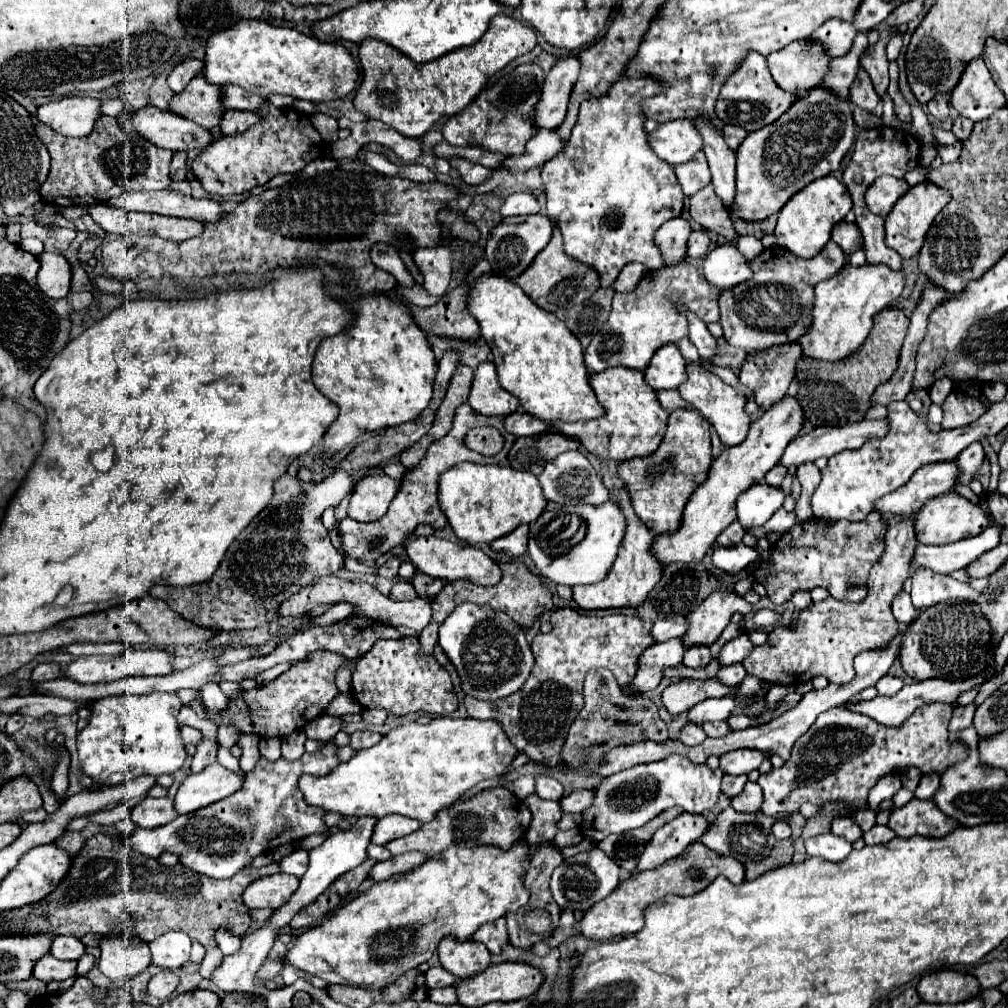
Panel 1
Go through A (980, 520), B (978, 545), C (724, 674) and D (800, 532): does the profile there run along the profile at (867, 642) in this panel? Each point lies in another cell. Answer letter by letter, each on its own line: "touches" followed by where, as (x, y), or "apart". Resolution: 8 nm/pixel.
A: touches (914, 529)
B: touches (912, 558)
C: touches (744, 668)
D: touches (867, 579)

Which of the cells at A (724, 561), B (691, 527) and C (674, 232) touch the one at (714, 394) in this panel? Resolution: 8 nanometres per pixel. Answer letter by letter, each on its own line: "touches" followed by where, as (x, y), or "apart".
A: apart
B: touches (746, 436)
C: apart

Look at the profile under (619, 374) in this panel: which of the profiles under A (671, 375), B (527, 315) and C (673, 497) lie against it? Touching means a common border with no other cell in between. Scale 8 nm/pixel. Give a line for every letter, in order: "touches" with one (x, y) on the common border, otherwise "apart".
A: touches (648, 383)
B: touches (586, 418)
C: touches (658, 446)

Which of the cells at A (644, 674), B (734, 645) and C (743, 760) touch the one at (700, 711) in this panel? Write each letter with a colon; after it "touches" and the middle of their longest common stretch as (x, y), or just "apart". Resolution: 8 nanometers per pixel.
A: apart
B: apart
C: apart

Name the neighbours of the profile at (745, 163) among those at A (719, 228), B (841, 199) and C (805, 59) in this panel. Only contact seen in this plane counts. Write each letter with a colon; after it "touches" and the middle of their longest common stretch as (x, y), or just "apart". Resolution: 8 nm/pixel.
A: touches (729, 213)
B: touches (801, 189)
C: touches (808, 90)

